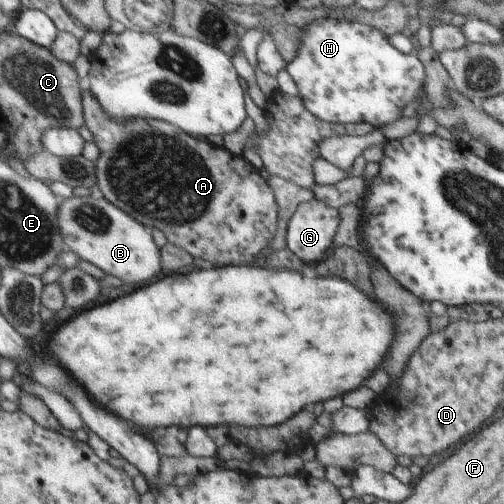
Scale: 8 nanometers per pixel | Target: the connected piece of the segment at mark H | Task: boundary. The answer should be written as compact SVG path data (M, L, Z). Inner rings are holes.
M320 17L304 28L299 29L301 30L301 35L297 42L297 51L293 59L286 64L286 69L298 87L298 96L304 101L304 106L321 121L331 122L332 124L368 123L374 129L380 129L380 127L384 127L385 125L392 125L394 122L398 122L402 118L400 115L402 114L402 108L406 104L416 105L415 101L423 94L423 87L425 86L424 65L414 52L405 54L397 50L390 43L388 35L384 34L381 30L366 23L352 22L349 19L339 20L330 17Z

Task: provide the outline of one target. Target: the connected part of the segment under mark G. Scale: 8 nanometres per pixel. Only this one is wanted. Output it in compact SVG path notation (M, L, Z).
M316 198L310 202L299 204L287 224L287 247L305 263L313 262L318 264L328 254L339 222L338 209L330 208Z

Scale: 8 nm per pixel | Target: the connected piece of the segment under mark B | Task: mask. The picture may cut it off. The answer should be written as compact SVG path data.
M100 194L83 197L63 195L59 223L66 248L75 252L81 260L98 266L106 275L120 278L123 284L145 286L163 274L161 249L155 243L150 229Z

